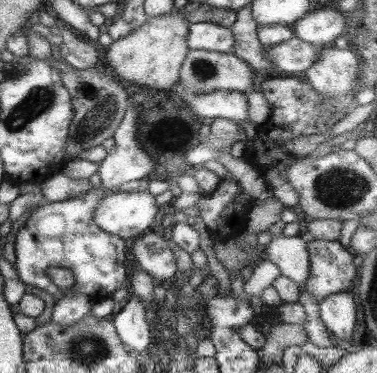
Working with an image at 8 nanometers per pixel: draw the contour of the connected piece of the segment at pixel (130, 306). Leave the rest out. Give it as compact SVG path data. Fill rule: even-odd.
M133 295L119 310L110 316L117 337L127 350L140 353L151 340L149 325L145 321L143 300Z

